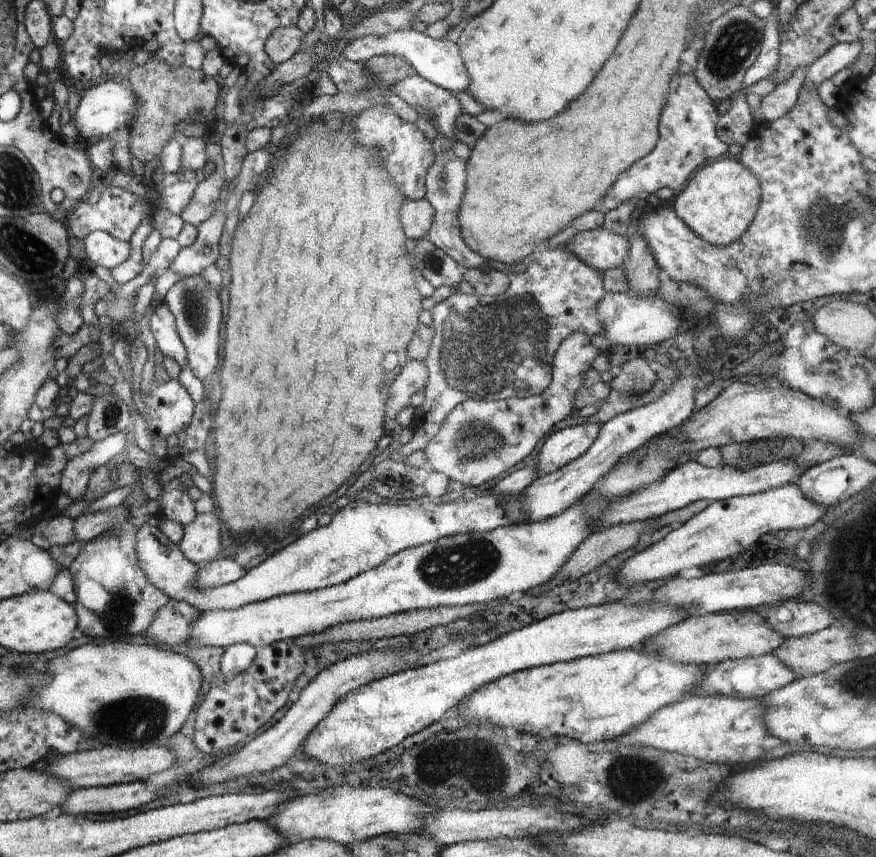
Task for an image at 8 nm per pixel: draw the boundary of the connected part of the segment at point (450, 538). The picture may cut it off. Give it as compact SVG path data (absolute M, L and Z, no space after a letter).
M656 438L650 440L646 445L643 445L642 447L634 450L634 452L630 454L631 458L628 461L626 461L625 463L618 462L618 464L612 467L610 469L610 472L607 472L602 480L600 480L600 482L596 486L594 486L593 490L590 493L586 494L586 496L584 496L578 503L574 503L571 507L562 512L562 514L549 518L548 520L535 523L514 523L513 525L498 527L494 530L486 531L483 533L468 531L463 533L449 534L445 537L439 538L437 541L431 543L423 543L422 545L401 550L400 552L398 552L398 554L395 554L393 557L386 559L386 562L380 564L380 566L360 573L358 576L355 576L354 578L351 578L345 583L339 585L332 585L331 587L325 589L318 589L305 593L302 592L280 595L277 597L269 598L268 601L257 602L252 605L245 606L242 609L206 611L202 613L199 619L195 622L195 625L193 626L193 638L188 642L190 642L192 646L221 646L223 649L228 647L229 645L233 645L234 643L248 643L251 644L253 647L258 648L259 646L272 645L274 641L288 641L293 640L294 638L298 638L298 636L306 636L306 634L316 634L316 632L322 632L323 630L326 630L326 628L330 628L330 626L336 626L340 623L347 623L357 620L370 620L373 618L380 618L413 610L433 609L438 607L457 607L472 603L496 602L496 600L510 599L515 595L526 594L531 588L539 587L543 582L550 580L550 577L554 576L556 572L560 570L560 567L564 564L564 562L566 562L566 559L570 558L570 555L574 552L574 550L576 550L576 548L578 548L578 545L590 533L592 533L592 530L594 530L595 521L593 519L588 519L585 515L585 504L587 503L589 496L592 493L600 493L607 501L611 501L612 499L617 499L618 497L625 497L627 494L630 494L637 488L646 486L648 483L654 482L657 478L660 478L664 473L668 472L672 467L676 466L676 463L670 463L669 459L665 458L666 449L666 446L662 446L661 443L658 443Z

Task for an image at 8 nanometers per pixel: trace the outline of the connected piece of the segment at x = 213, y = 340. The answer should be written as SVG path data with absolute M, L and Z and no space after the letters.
M200 275L185 277L168 290L164 300L174 315L177 333L187 350L187 364L200 380L212 378L218 366L218 340L222 311L219 295L210 290Z

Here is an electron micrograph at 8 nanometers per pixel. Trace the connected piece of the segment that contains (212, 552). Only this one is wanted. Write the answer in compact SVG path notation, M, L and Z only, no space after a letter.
M217 512L198 513L194 522L183 527L183 531L182 542L178 546L186 558L198 565L219 558L222 526Z

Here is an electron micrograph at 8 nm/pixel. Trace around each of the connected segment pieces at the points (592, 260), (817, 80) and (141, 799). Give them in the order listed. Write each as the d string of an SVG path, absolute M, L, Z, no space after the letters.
M601 227L580 231L564 246L573 255L577 255L584 264L606 272L609 268L616 268L624 262L629 243L626 237Z
M860 40L854 43L835 44L808 66L804 85L812 85L818 88L824 80L830 79L842 68L852 68L860 54L860 49Z
M142 782L120 783L120 786L106 788L81 787L62 804L55 813L70 813L80 816L80 812L102 812L118 814L128 810L138 810L156 800L156 794L146 790Z

